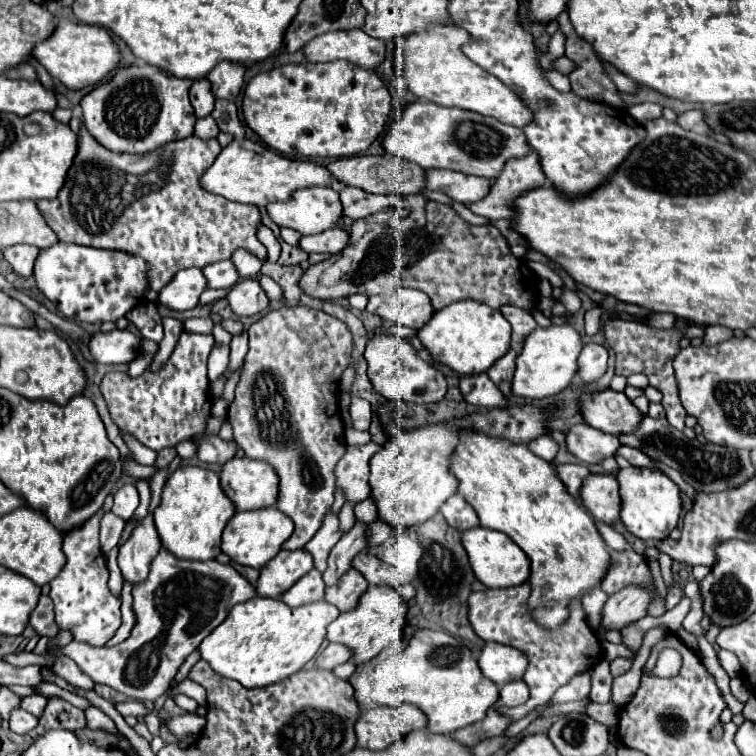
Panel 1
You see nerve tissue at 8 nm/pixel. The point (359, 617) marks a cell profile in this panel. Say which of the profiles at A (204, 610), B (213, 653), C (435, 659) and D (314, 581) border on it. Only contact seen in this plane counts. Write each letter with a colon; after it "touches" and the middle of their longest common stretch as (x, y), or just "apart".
A: apart
B: touches (328, 624)
C: touches (374, 657)
D: apart

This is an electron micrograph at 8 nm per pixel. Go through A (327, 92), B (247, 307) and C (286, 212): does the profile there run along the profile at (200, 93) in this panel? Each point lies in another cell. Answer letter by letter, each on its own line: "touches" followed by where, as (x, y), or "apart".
A: apart
B: apart
C: apart

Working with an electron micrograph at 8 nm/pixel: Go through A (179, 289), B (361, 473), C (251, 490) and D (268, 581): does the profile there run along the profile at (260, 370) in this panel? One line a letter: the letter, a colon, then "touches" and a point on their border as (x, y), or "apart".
A: apart
B: touches (336, 465)
C: touches (274, 472)
D: touches (293, 550)

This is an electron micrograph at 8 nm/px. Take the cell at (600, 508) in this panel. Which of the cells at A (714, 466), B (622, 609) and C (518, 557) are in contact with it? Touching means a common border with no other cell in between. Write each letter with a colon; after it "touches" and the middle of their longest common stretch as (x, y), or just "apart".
A: apart
B: apart
C: apart

